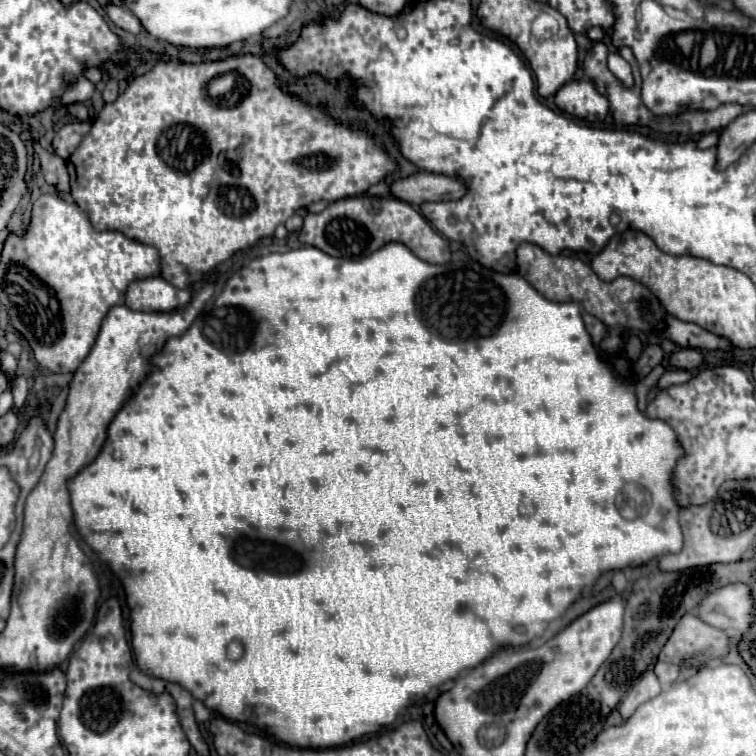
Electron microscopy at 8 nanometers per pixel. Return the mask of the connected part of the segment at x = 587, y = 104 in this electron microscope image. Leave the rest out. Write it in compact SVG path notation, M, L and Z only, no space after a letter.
M588 80L564 84L556 92L554 102L566 114L590 124L604 120L608 114L608 100L602 94L598 94L594 84Z

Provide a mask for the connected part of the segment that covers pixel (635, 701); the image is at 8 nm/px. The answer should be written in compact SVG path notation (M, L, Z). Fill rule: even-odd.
M646 670L636 682L634 686L628 690L628 694L622 698L622 704L620 704L620 712L622 712L622 718L628 718L640 704L648 702L650 698L654 698L656 694L662 692L662 684L658 680L658 676L654 674L654 670Z

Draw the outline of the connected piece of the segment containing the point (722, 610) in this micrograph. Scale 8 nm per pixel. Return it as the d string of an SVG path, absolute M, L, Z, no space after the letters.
M728 584L708 594L696 614L720 630L746 632L752 624L752 598L744 584Z

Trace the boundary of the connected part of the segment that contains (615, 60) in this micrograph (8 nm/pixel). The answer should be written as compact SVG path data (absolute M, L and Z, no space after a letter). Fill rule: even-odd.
M612 52L608 56L608 68L612 70L612 74L616 74L616 78L620 78L620 82L624 82L624 86L632 86L634 78L630 72L630 64L616 52Z

